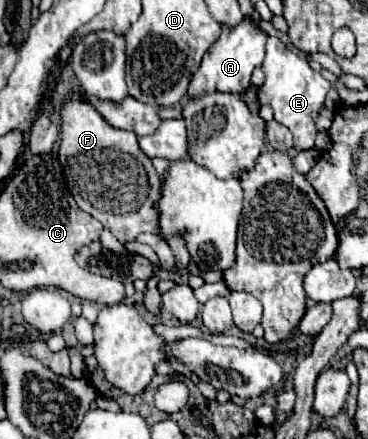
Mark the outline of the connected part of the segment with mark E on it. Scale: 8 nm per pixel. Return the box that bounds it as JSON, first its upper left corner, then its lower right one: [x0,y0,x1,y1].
[259,36,331,150]

